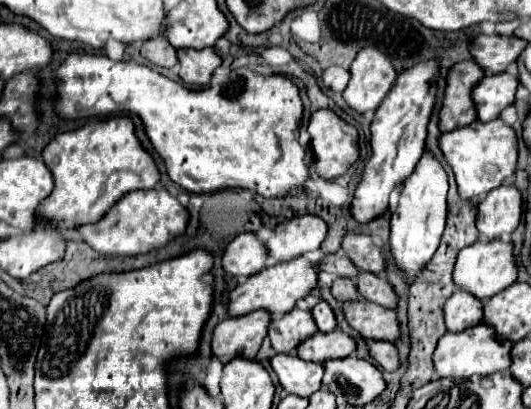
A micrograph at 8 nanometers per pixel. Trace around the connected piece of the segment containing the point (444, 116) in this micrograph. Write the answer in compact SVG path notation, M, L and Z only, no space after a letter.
M473 60L455 64L447 74L447 88L443 96L443 106L439 112L439 130L451 132L455 128L467 126L477 120L477 112L471 100L471 88L485 76L485 72L475 66Z

